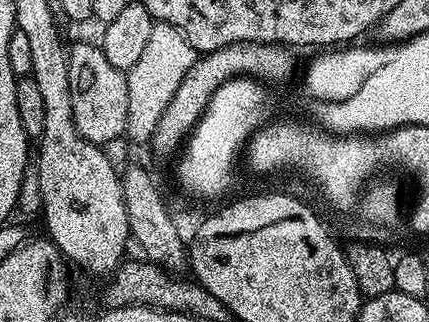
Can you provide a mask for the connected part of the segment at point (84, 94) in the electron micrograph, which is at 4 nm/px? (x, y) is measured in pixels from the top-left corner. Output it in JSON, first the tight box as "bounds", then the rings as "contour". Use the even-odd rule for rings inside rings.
{"bounds":[68,42,127,145],"contour":[[[95,42],[71,44],[68,52],[70,65],[70,101],[74,105],[74,125],[86,141],[97,145],[109,145],[116,138],[124,135],[126,125],[126,81],[127,74],[119,71],[110,61],[106,61],[106,53]]]}

